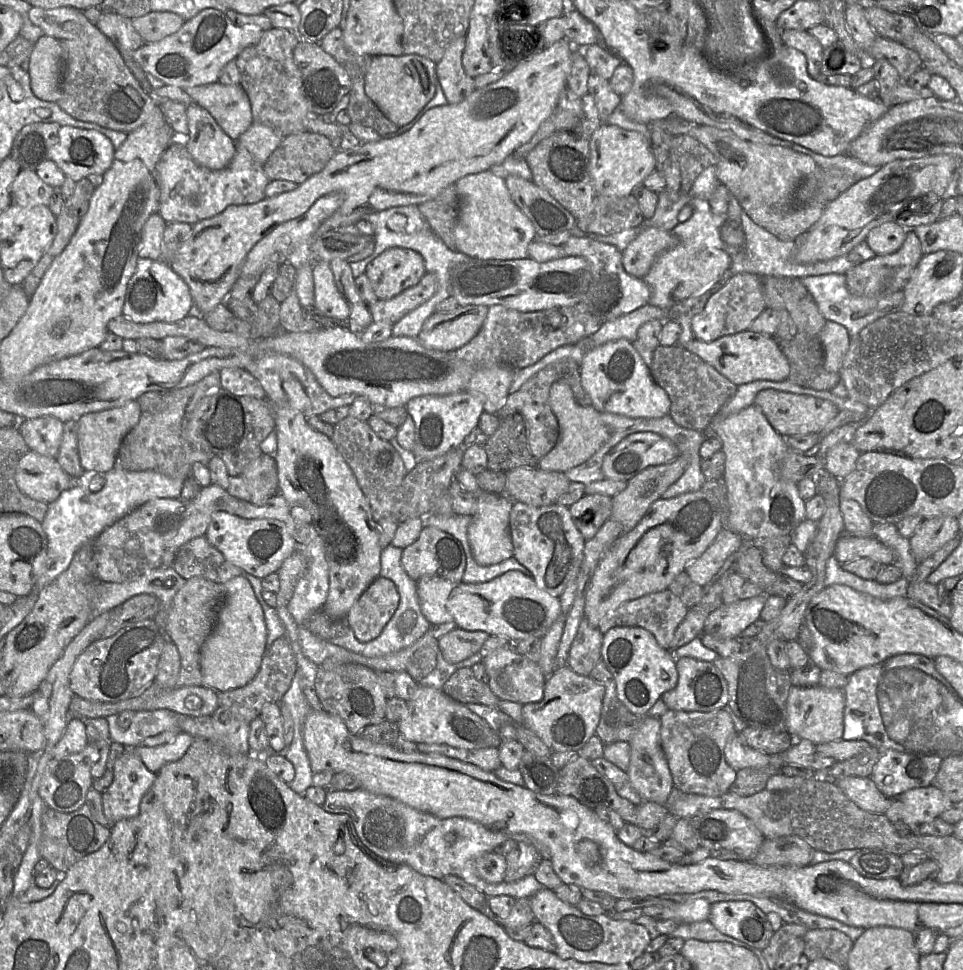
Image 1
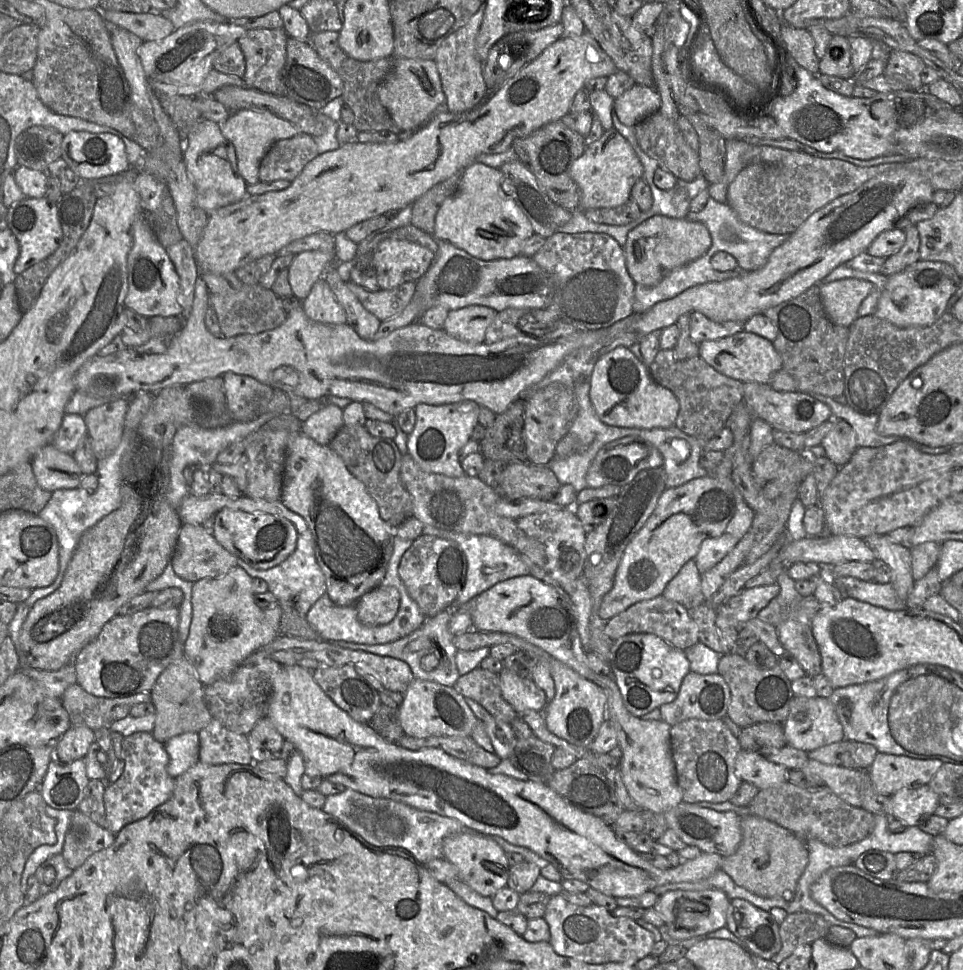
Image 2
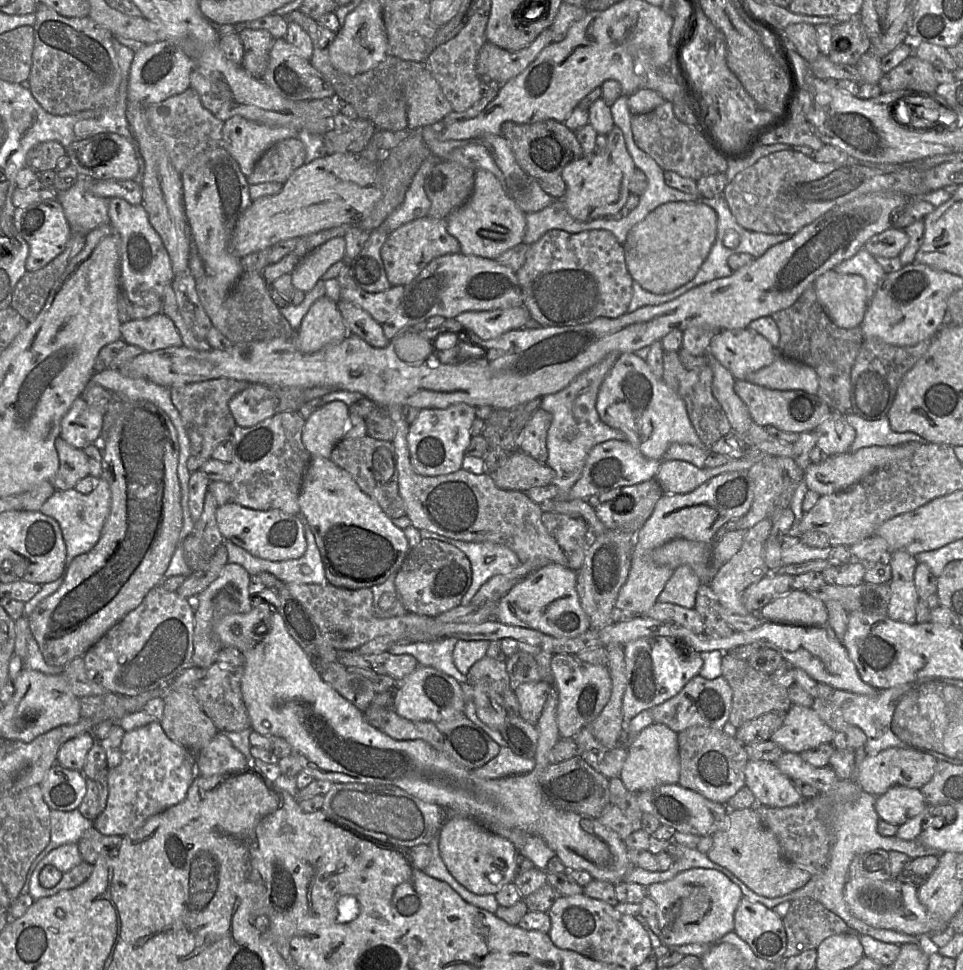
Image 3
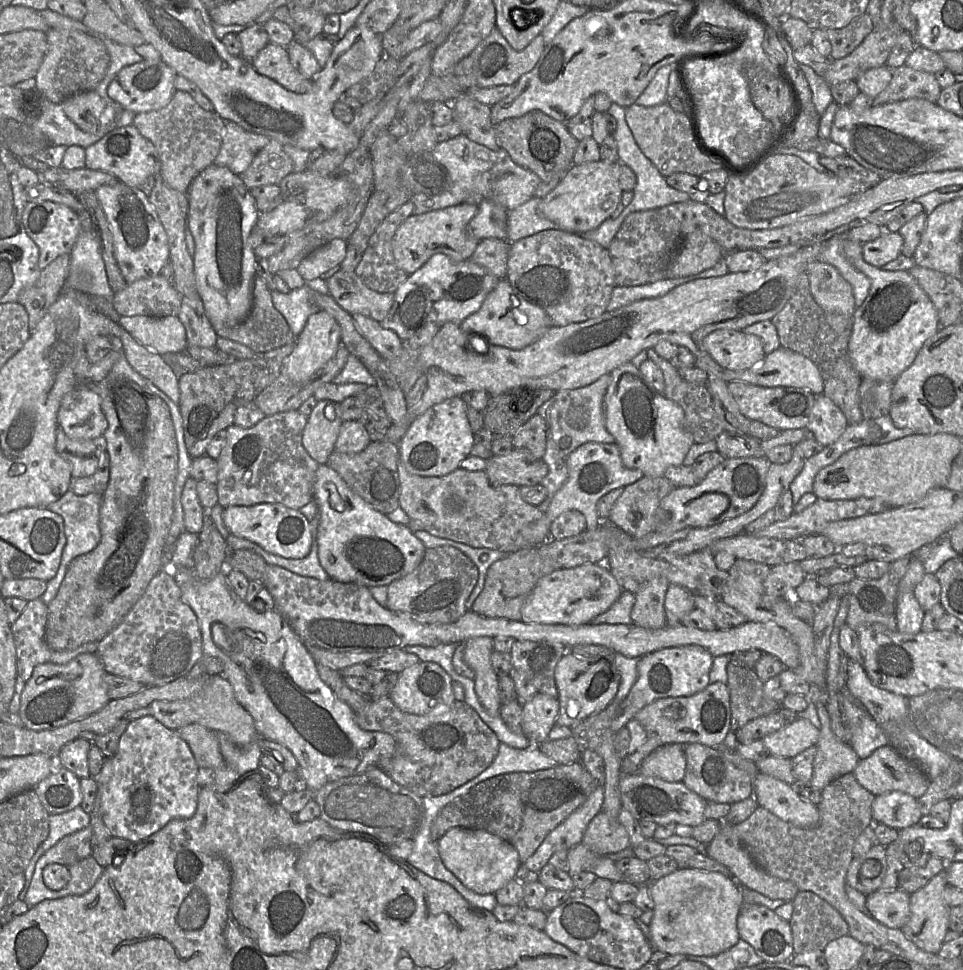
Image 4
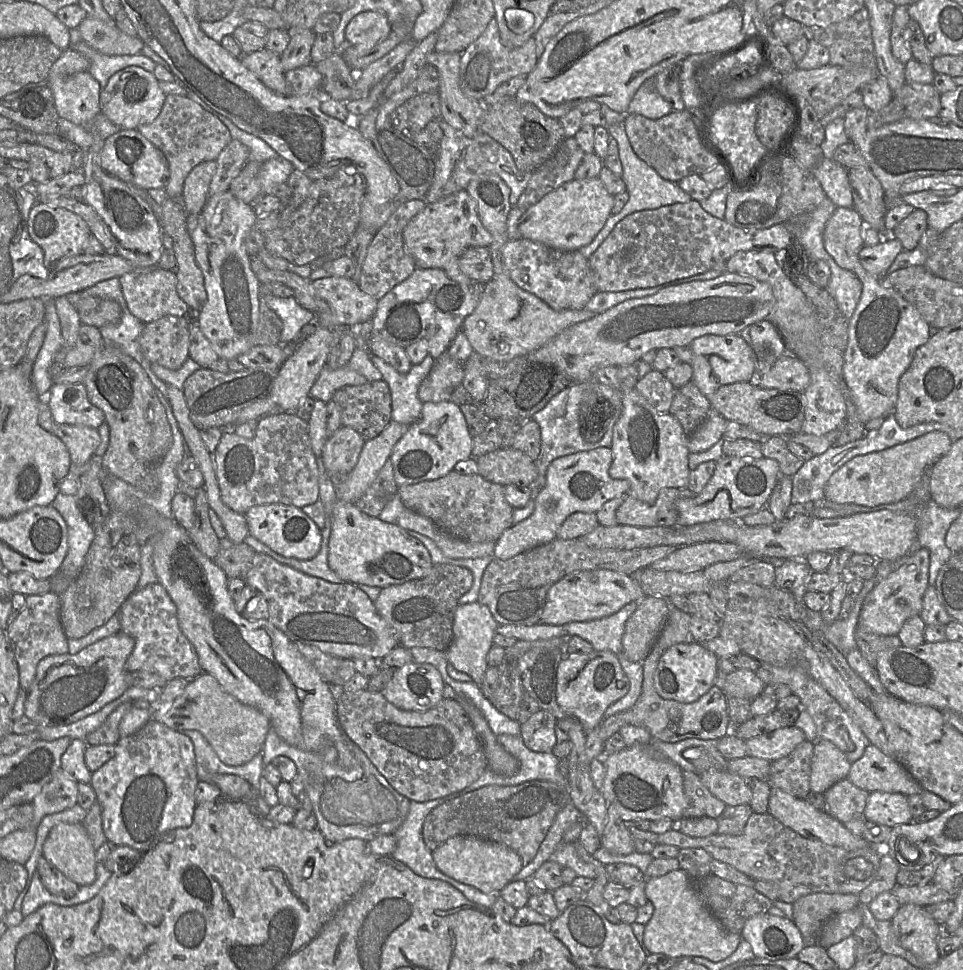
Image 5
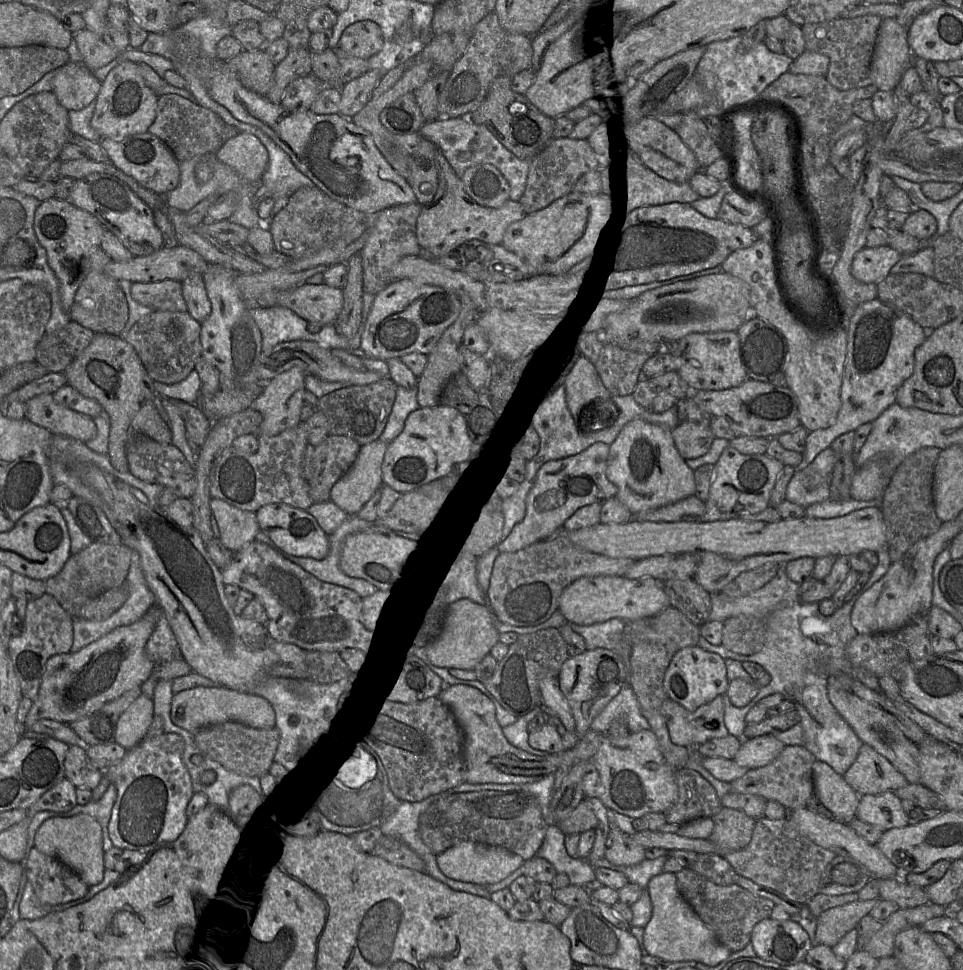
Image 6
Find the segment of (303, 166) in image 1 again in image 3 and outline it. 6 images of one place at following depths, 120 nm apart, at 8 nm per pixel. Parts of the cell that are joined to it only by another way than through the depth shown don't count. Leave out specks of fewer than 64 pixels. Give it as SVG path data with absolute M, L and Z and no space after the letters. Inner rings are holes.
M298 138L281 140L266 150L247 177L250 185L264 182L284 184L290 175L305 164L306 150Z

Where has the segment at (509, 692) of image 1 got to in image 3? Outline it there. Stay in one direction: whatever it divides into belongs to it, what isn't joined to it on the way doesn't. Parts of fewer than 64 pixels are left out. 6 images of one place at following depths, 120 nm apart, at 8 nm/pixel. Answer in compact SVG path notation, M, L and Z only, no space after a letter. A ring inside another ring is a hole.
M545 681L522 683L513 688L517 697L520 716L536 725L551 692L551 684Z

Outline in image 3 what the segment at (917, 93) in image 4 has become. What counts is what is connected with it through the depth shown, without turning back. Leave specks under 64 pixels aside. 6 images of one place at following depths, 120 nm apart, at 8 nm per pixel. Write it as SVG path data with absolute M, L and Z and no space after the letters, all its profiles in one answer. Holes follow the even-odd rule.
M914 54L885 73L877 84L881 93L895 90L913 90L935 93L938 83L933 74L933 65Z

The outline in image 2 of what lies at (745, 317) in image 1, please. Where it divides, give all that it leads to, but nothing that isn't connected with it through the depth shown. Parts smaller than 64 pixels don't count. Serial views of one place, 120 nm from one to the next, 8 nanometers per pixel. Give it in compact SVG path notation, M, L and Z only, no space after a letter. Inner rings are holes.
M692 312L690 316L691 338L697 344L707 340L717 340L740 332L745 322L716 322L700 312Z

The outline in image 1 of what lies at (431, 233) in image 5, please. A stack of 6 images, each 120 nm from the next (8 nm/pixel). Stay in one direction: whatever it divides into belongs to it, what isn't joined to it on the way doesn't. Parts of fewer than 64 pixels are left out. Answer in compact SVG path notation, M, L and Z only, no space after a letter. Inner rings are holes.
M401 247L386 249L373 259L364 272L378 299L390 299L416 285L426 273L418 252Z

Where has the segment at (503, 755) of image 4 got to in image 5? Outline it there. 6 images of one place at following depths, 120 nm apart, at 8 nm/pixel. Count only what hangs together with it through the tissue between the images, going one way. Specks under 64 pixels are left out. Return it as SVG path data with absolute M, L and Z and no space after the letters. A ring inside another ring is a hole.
M497 735L498 742L519 762L519 770L512 776L502 776L487 767L485 772L472 784L457 791L460 795L486 785L521 784L531 780L553 781L567 786L567 777L559 770L560 759L551 752L535 752L523 742L521 735Z

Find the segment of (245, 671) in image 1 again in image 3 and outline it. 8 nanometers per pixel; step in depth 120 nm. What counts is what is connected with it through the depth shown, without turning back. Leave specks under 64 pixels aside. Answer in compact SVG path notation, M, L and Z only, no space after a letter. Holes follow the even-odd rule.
M227 562L219 576L194 598L192 666L206 668L216 662L221 643L214 632L215 617L229 613L248 613L252 608L248 587L250 574L239 564Z

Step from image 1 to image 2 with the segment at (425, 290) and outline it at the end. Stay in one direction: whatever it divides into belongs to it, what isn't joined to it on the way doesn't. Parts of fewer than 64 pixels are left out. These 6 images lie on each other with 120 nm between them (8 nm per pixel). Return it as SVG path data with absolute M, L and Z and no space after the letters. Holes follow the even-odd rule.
M353 281L346 282L349 290L361 304L380 321L390 319L400 314L412 300L416 282L404 282L392 289L369 291Z

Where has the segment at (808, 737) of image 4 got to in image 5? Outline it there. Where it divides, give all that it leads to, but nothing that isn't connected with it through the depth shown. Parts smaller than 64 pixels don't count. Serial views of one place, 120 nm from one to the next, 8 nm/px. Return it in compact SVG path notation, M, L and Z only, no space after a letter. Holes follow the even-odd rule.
M788 726L768 734L759 735L746 741L747 756L768 761L776 761L789 755L800 743L806 740L804 732Z

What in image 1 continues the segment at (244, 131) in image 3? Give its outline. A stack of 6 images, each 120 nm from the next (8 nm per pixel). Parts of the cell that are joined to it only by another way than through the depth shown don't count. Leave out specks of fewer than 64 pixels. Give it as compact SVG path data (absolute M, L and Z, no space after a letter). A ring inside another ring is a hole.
M253 122L235 143L247 149L256 162L264 165L282 140L283 137L272 127Z

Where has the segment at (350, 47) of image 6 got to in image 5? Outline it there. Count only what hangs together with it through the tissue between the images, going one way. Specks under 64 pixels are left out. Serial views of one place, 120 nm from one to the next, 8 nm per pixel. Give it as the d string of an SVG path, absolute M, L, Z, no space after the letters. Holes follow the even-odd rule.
M366 11L354 16L345 28L346 45L373 47L391 32L387 17L379 12Z

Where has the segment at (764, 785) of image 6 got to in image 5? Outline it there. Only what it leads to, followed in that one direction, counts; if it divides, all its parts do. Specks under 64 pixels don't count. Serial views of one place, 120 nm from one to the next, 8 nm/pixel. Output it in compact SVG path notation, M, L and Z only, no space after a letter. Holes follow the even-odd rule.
M808 740L800 743L789 755L771 761L770 769L765 781L771 789L778 788L784 792L803 799L810 790L811 759L814 751L814 743Z

